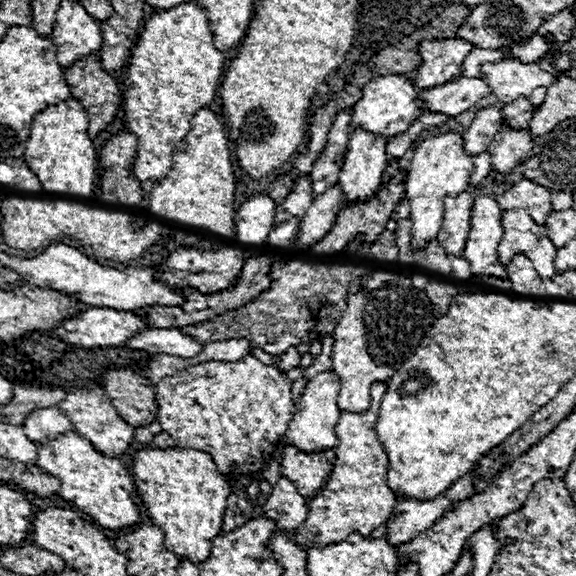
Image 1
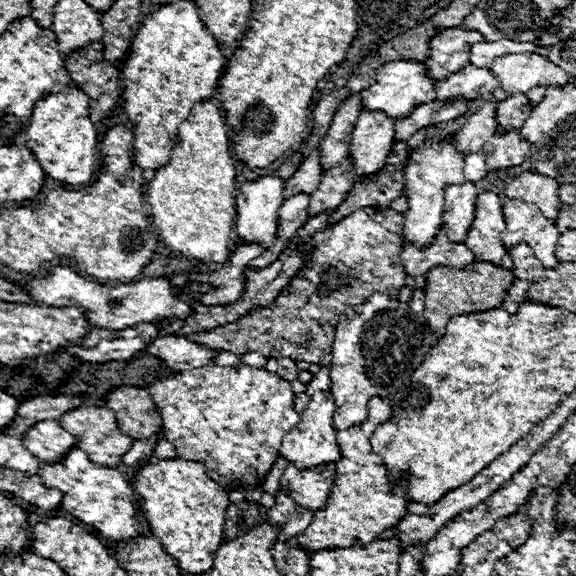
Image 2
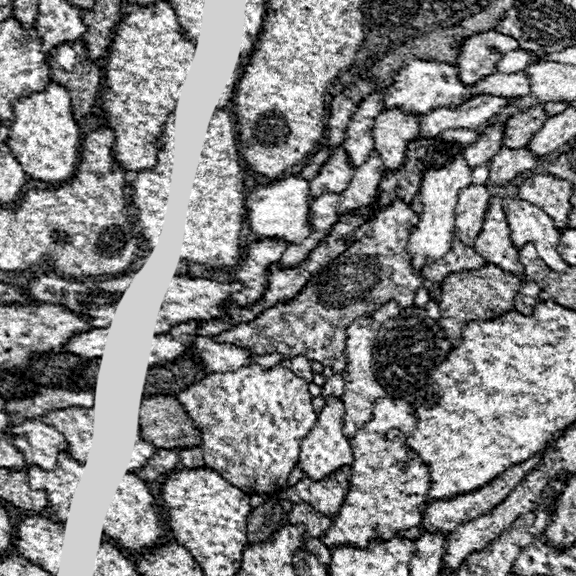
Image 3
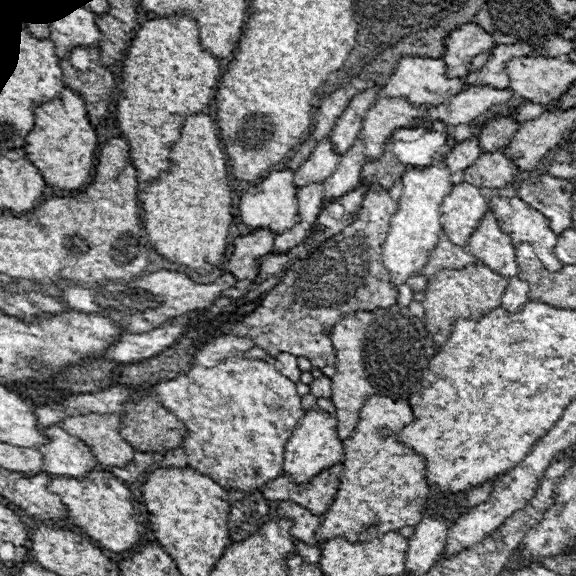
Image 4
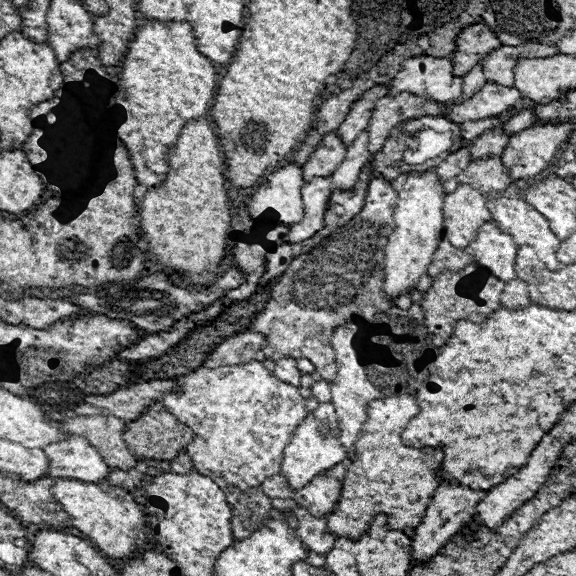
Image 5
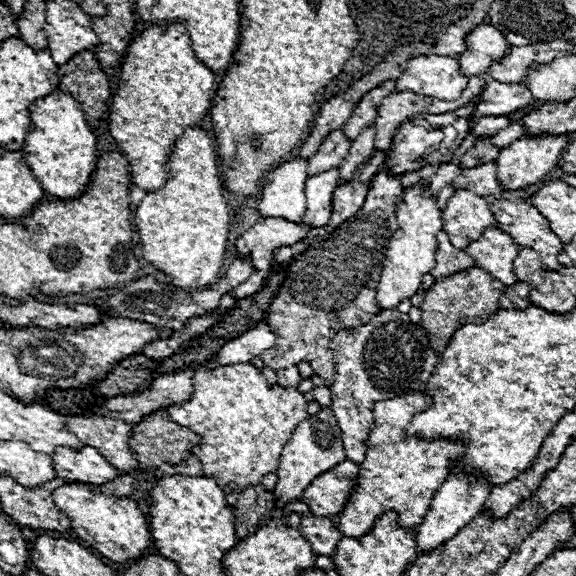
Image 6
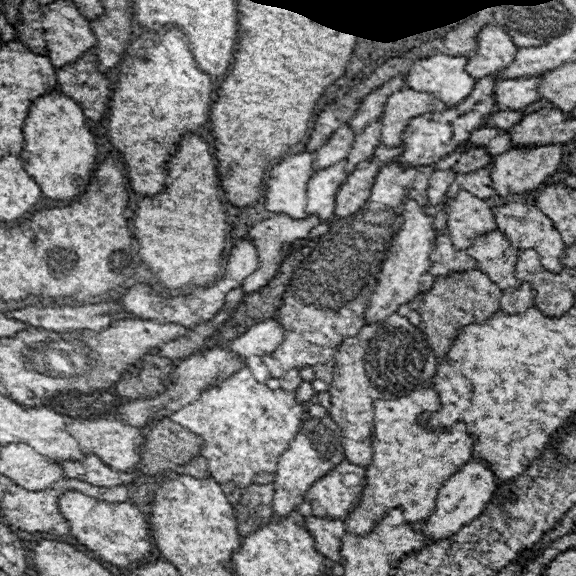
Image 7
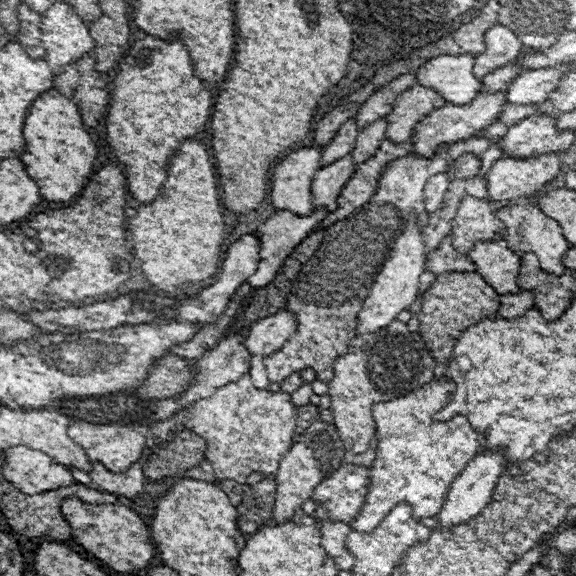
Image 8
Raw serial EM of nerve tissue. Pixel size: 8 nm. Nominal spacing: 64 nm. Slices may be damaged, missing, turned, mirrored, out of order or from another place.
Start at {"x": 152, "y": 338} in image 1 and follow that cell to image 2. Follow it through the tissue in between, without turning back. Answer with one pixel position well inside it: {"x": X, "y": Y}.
{"x": 182, "y": 355}

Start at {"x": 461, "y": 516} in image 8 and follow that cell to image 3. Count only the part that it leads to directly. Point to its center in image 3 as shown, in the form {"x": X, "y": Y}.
{"x": 425, "y": 567}

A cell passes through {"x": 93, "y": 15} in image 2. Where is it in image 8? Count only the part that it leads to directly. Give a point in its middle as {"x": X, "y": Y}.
{"x": 67, "y": 37}

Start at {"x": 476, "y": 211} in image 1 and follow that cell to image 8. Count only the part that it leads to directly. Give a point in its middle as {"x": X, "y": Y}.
{"x": 498, "y": 265}

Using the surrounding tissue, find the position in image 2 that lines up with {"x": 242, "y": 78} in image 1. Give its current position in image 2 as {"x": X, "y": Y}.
{"x": 244, "y": 67}

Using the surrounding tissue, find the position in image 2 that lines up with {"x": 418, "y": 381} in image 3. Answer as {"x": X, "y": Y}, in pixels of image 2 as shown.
{"x": 406, "y": 378}

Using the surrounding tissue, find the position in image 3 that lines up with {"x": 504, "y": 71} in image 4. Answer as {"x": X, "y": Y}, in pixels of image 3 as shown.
{"x": 531, "y": 77}

